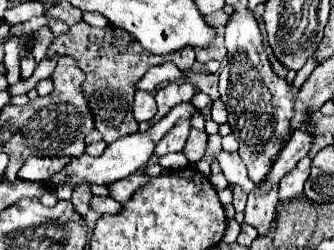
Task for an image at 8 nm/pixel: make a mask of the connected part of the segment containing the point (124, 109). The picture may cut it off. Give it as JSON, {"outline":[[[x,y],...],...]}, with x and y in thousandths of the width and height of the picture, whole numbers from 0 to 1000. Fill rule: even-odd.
{"outline":[[[231,92],[213,108],[201,140],[183,140],[147,188],[159,212],[207,220],[231,244],[231,260],[260,292],[254,380],[278,420],[278,460],[290,476],[290,524],[308,540],[314,572],[338,572],[374,540],[398,540],[416,524],[416,500],[398,468],[398,380],[404,332],[446,284],[458,260],[488,260],[494,244],[518,244],[536,276],[560,284],[584,252],[578,196],[542,196],[542,212],[512,212],[506,228],[470,228],[458,212],[434,212],[386,132],[362,132],[350,108],[278,116],[260,92]]]}

